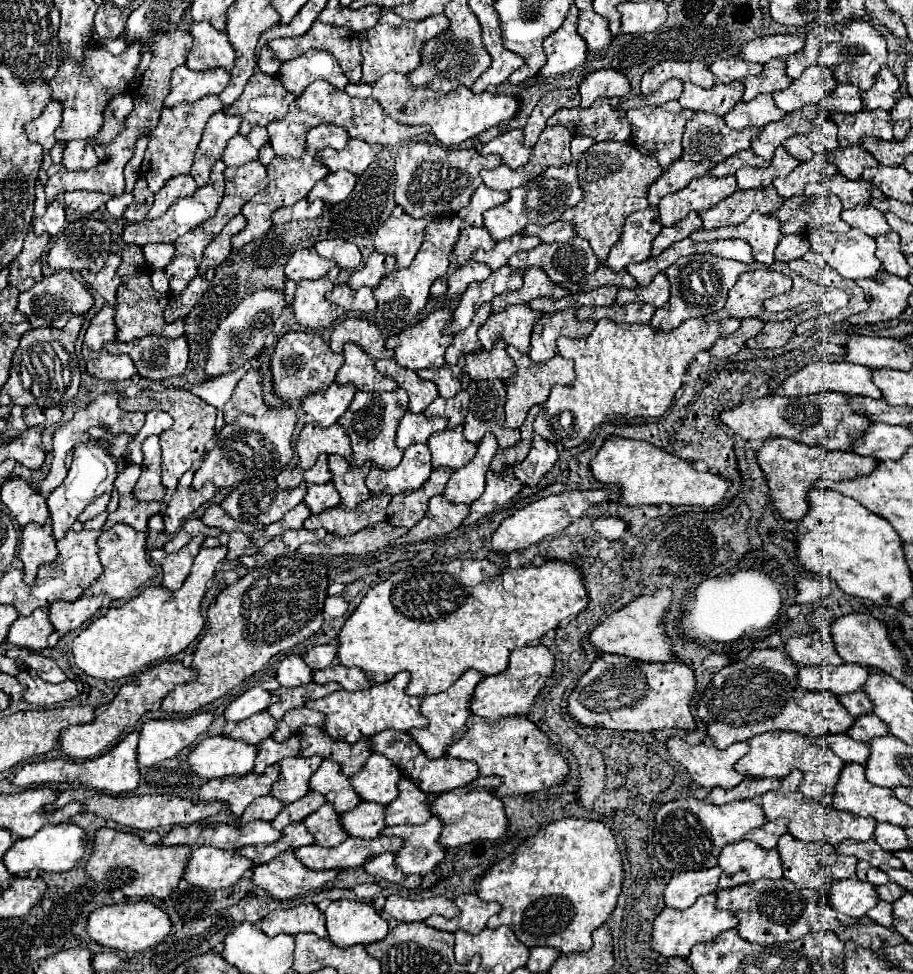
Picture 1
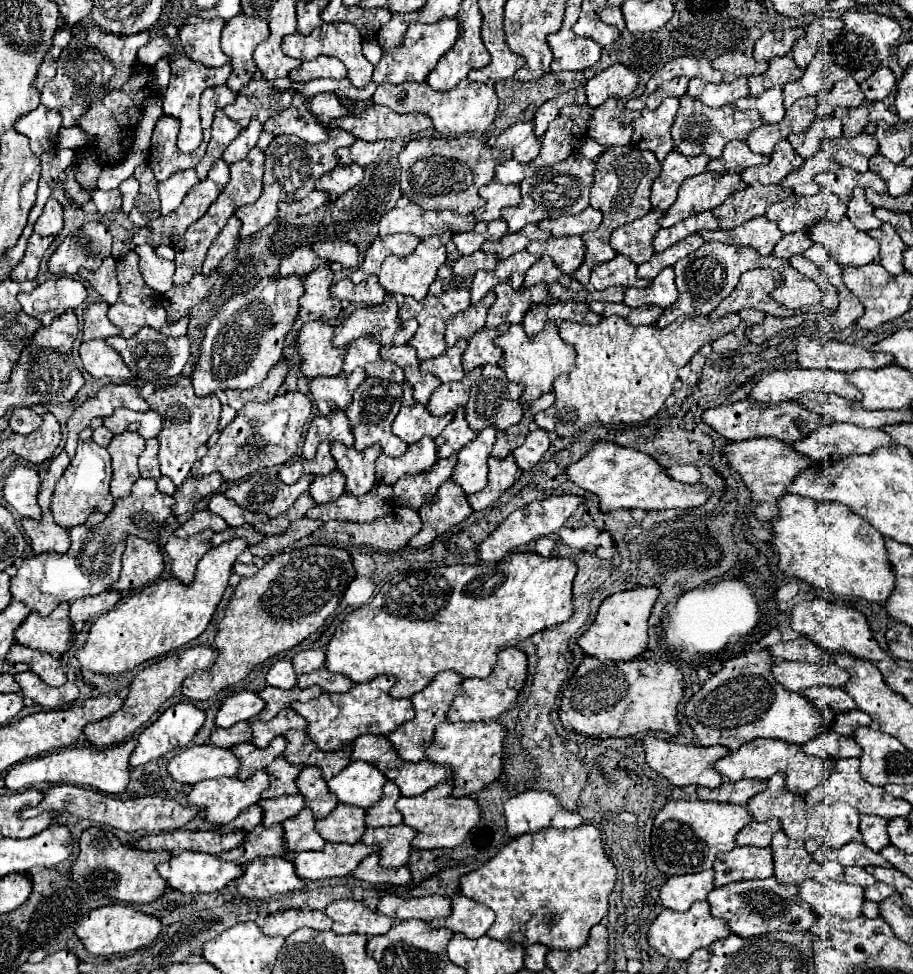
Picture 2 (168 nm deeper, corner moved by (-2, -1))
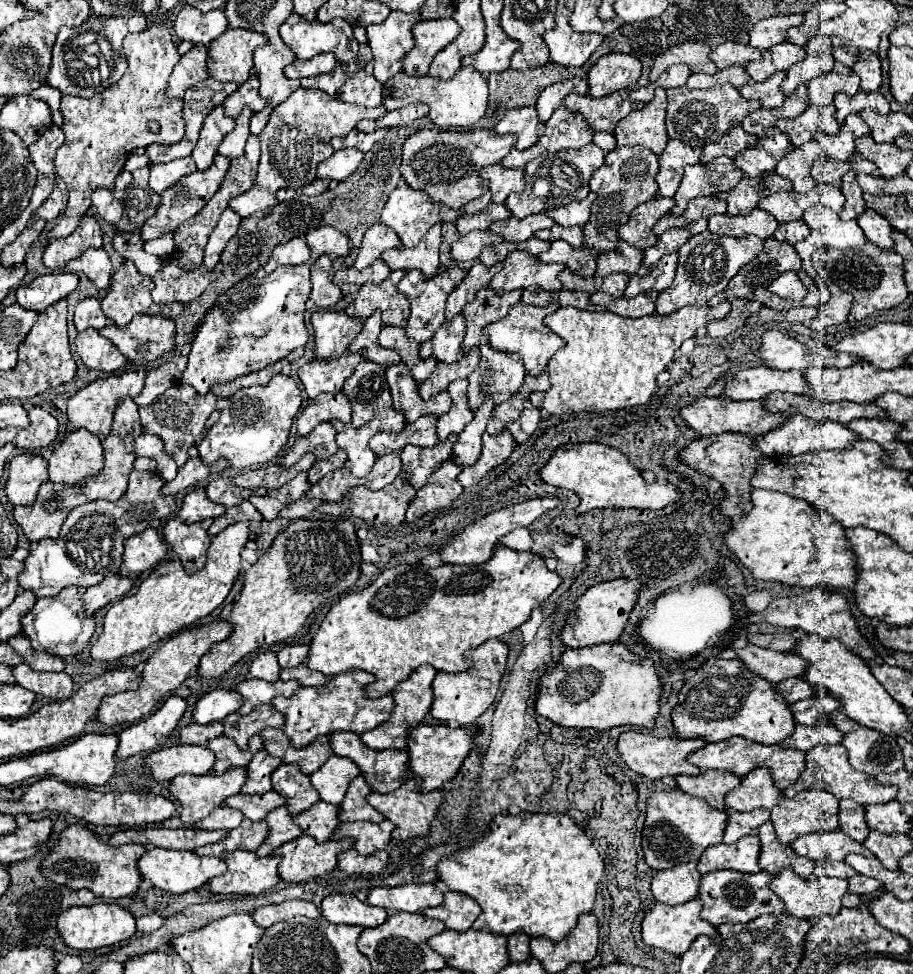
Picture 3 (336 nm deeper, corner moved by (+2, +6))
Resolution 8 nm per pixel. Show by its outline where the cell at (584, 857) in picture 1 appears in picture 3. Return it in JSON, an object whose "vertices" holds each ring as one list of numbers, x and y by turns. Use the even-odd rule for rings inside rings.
{"vertices":[[518,813,496,815,492,831,476,841,470,849,458,851,454,857,438,863,440,881,450,891,460,891,476,899,482,907,474,927,492,933,528,933,530,937,546,937,550,941,562,941,578,925,578,917,592,911,600,879,604,875,604,859,594,847,592,839,582,827,562,813]]}

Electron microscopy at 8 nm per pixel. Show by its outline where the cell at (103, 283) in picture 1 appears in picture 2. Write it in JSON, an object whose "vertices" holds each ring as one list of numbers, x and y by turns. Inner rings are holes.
{"vertices":[[108,256,102,266,98,270,92,272,90,280,88,280,94,290,108,302,108,304,114,304,118,300,118,280,116,280,116,262,112,256]]}

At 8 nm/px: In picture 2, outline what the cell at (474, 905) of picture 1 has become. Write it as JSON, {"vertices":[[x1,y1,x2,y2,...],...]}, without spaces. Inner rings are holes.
{"vertices":[[462,894,452,898,452,914,448,918,432,920,432,928,450,928,452,932,460,932,466,938,480,938,494,922,494,912,484,904,478,904]]}

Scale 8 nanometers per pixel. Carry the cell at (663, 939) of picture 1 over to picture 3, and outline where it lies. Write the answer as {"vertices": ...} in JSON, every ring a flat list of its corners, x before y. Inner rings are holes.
{"vertices":[[700,897,688,901,688,903,682,903,682,905,664,905,664,903,656,903,644,917,642,921,642,941,650,947,658,947,658,949,664,949,672,955,682,955,690,949,690,945,694,943,696,937,700,935,706,935,706,937,714,937,716,935,716,927,708,921,704,921,700,917,700,911,702,911,702,901]]}

